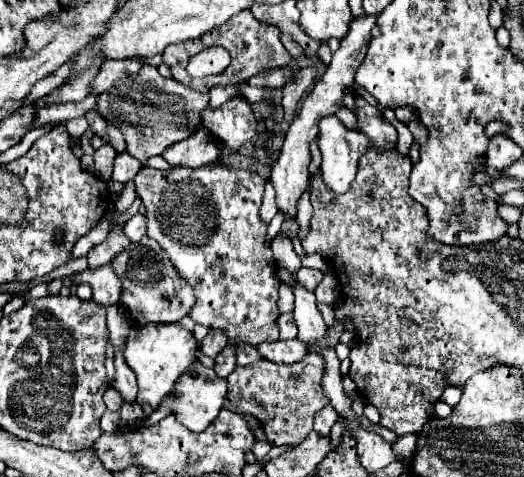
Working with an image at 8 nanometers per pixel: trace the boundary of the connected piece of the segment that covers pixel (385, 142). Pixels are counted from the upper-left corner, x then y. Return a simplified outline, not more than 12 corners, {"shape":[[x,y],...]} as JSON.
{"shape":[[360,97],[358,131],[372,149],[394,149],[398,133],[374,105]]}

